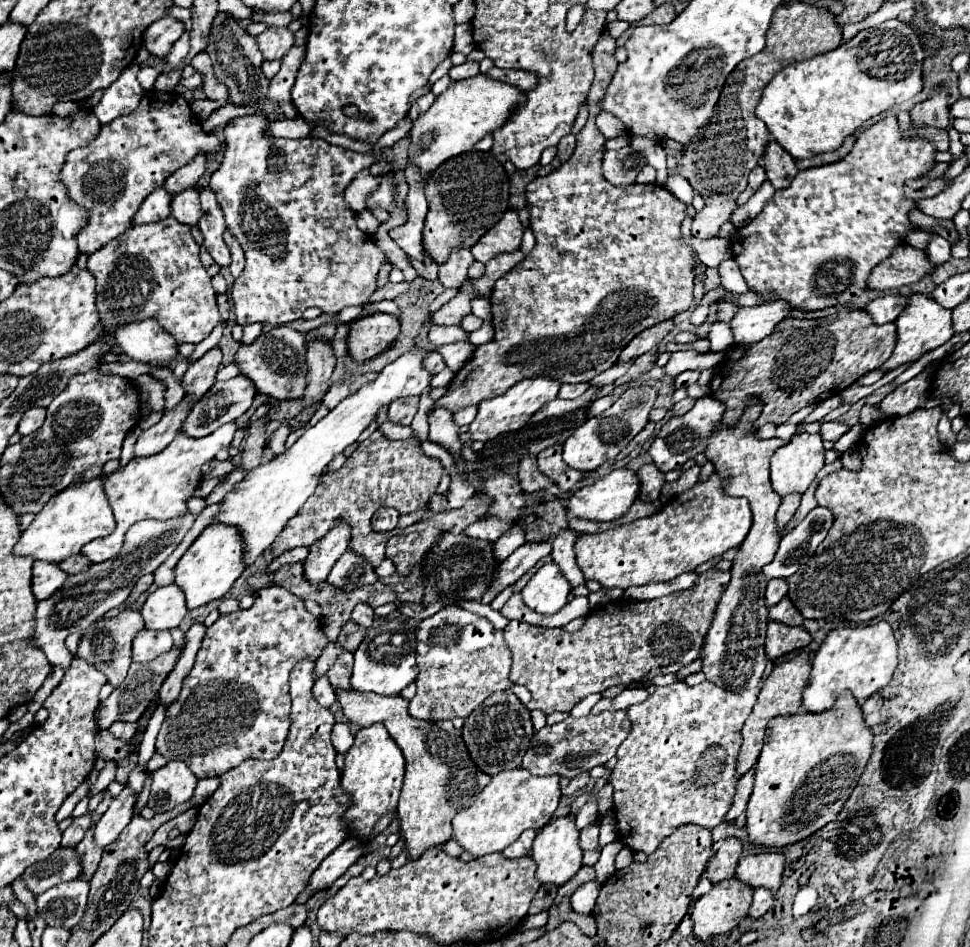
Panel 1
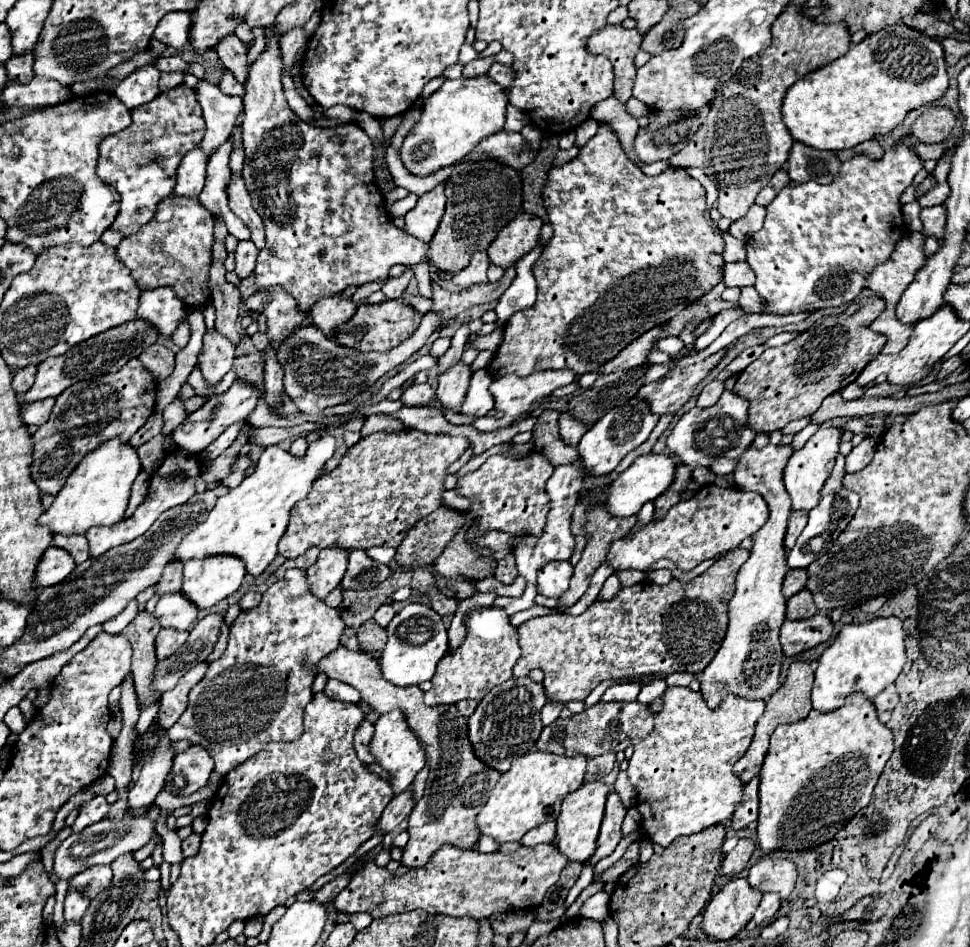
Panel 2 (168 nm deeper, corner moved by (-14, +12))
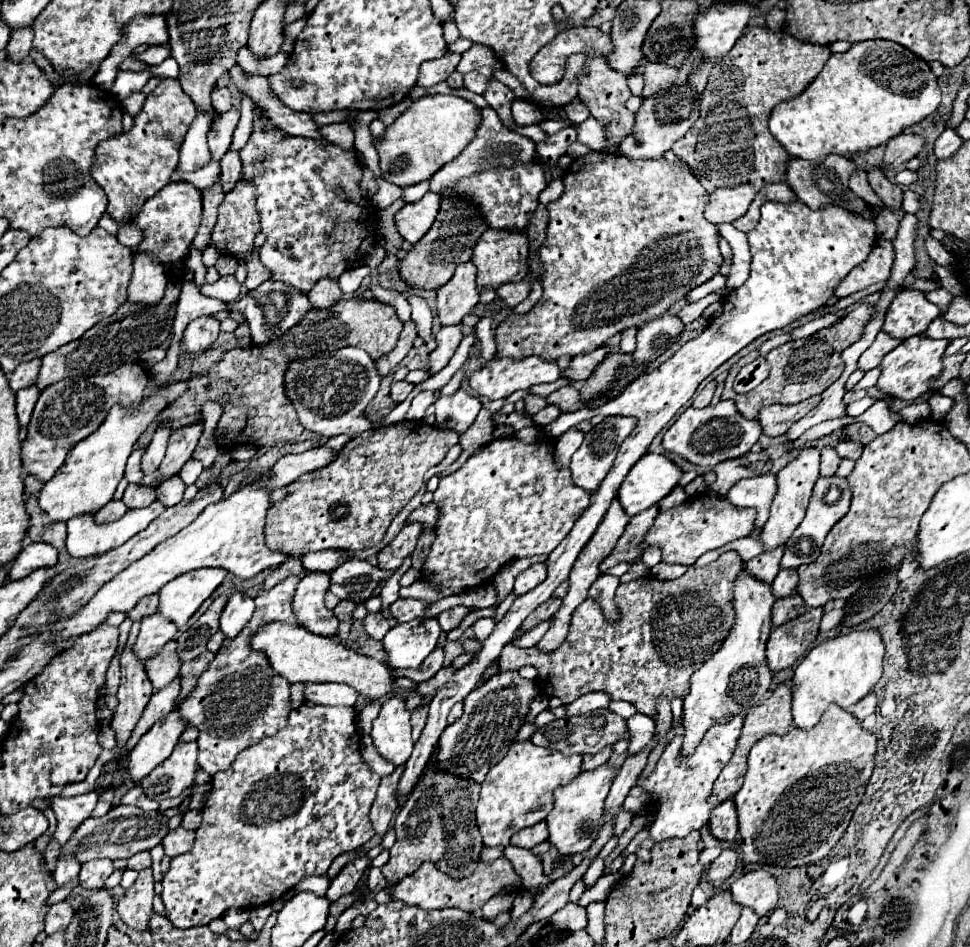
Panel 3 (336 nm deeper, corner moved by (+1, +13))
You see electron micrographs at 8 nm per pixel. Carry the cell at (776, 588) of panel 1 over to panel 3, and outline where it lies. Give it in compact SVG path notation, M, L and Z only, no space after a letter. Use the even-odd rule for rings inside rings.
M781 570L771 584L771 592L775 598L785 598L795 592L797 584L799 584L797 570Z

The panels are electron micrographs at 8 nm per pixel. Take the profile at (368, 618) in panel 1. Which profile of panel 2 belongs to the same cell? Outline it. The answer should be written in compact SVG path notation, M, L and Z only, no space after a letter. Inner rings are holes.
M380 605L380 609L374 613L374 619L376 619L376 623L378 623L380 627L386 627L388 621L390 621L394 615L396 615L396 611L394 611L392 605Z

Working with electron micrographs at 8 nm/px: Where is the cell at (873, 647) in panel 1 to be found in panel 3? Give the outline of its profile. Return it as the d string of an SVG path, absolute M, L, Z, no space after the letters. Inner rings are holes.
M855 630L845 636L829 638L813 648L795 668L791 678L793 692L793 726L801 730L813 728L829 704L847 710L865 698L883 674L885 646L877 630Z

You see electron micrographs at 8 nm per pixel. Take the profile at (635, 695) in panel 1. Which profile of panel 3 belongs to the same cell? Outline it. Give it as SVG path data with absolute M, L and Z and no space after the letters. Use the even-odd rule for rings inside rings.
M589 692L567 706L567 716L579 716L579 714L585 714L585 712L591 712L597 708L607 708L609 702L611 700L605 692Z

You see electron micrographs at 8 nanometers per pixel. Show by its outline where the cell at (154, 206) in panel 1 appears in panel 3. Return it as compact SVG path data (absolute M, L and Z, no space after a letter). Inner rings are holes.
M197 110L197 116L195 116L193 124L189 126L185 142L179 150L181 152L181 160L179 160L181 172L192 172L209 164L207 134L209 134L211 126L213 126L213 118L207 112Z

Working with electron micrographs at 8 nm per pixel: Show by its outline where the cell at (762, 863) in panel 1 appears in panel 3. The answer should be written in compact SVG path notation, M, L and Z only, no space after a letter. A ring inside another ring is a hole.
M755 870L735 880L731 884L731 894L733 894L733 902L753 908L757 916L765 916L777 908L779 886L775 878L769 876L765 870Z

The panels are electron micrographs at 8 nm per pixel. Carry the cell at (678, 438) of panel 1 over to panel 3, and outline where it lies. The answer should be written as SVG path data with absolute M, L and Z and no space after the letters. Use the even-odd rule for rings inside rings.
M721 400L715 406L707 406L703 410L687 408L677 418L677 422L665 432L663 448L687 458L689 462L697 464L701 470L711 470L715 464L723 460L747 454L751 446L759 440L759 436L761 436L761 424L757 420L743 418L737 412L733 400Z

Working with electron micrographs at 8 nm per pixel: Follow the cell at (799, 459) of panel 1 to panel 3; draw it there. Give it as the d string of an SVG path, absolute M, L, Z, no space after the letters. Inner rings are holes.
M815 448L801 450L797 454L797 458L777 474L777 496L771 504L769 520L763 526L761 536L759 536L759 542L763 544L763 552L783 546L789 540L789 536L795 532L795 528L801 524L801 520L805 518L811 490L813 490L817 478L819 478L819 452Z

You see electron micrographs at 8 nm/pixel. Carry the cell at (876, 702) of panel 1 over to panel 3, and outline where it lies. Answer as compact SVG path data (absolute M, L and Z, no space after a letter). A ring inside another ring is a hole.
M871 692L871 694L867 694L863 700L859 700L859 702L851 708L851 712L853 712L853 716L861 722L861 720L867 718L869 714L873 714L875 708L877 708L877 698L875 698L875 694Z

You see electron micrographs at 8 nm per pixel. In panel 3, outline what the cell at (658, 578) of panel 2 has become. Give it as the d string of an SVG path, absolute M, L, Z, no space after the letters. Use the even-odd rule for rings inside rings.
M653 546L653 548L645 548L645 552L643 552L643 562L645 562L649 568L659 564L661 561L662 552L657 546Z

